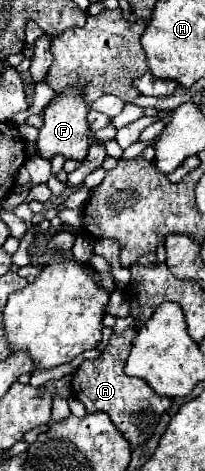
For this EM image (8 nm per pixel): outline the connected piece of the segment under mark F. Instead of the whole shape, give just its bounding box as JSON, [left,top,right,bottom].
[37,88,91,160]

